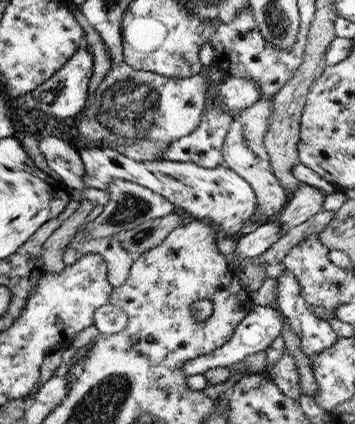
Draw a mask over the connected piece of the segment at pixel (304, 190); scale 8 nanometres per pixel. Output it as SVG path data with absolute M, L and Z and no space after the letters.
M300 185L292 199L289 199L290 202L281 209L282 212L276 217L275 221L278 223L278 229L288 231L320 213L323 210L322 205L325 196L313 186Z

